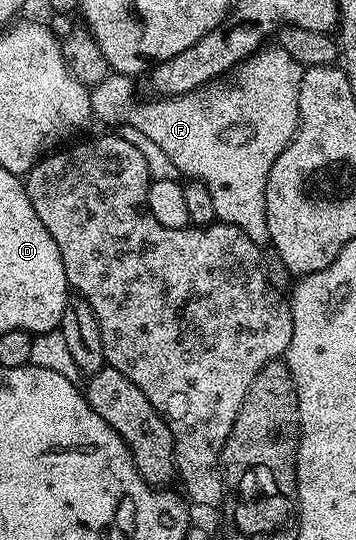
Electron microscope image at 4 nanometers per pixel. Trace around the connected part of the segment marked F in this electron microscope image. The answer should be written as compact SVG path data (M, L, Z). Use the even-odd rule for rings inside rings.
M265 45L249 55L239 67L231 72L228 81L213 81L185 95L169 95L153 98L153 103L144 103L136 107L132 96L133 80L127 75L109 73L96 87L91 88L92 114L104 123L129 123L132 127L119 128L118 133L142 157L146 157L146 169L152 179L170 181L176 179L176 167L189 180L199 181L210 191L214 201L214 213L221 223L229 223L251 239L259 240L267 236L266 209L264 208L264 186L274 161L288 147L288 142L296 136L296 127L300 124L298 109L298 89L304 76L304 68L286 49L279 45Z

